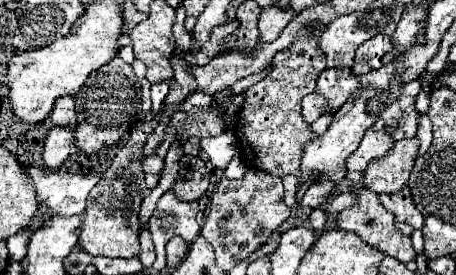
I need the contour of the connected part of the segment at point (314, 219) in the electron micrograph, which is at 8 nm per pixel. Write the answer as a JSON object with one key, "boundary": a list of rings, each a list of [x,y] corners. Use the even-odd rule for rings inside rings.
{"boundary":[[[321,206],[315,208],[315,210],[311,212],[311,216],[309,216],[309,222],[311,222],[311,226],[313,226],[315,230],[323,230],[325,220],[327,220],[327,210],[321,208]]]}

